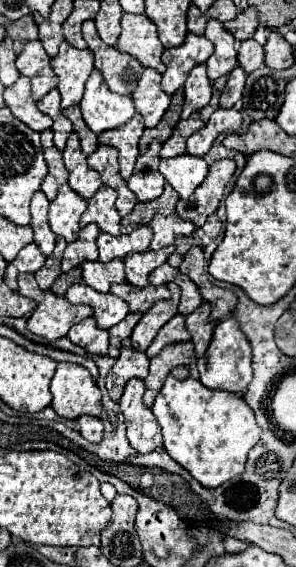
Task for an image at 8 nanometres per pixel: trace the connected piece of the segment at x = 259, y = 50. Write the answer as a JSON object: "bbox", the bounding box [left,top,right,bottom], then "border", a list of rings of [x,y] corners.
{"bbox":[237,39,265,73],"border":[[[253,39],[241,41],[237,59],[239,59],[239,65],[241,65],[247,73],[253,73],[255,69],[259,69],[259,67],[263,65],[263,59],[265,59],[265,57],[263,57],[263,47],[261,47],[257,41],[253,41]]]}

